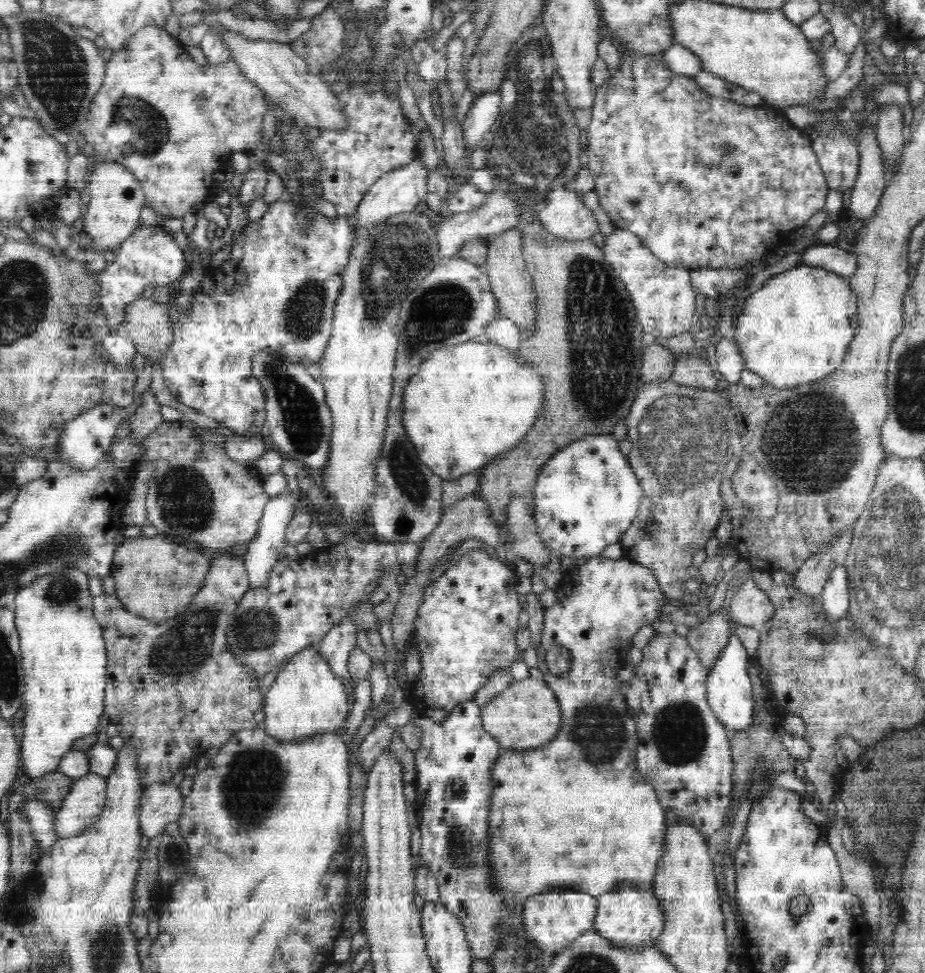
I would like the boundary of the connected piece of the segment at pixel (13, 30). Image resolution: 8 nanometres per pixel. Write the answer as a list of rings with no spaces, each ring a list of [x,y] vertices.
[[[39,12],[2,16],[2,27],[10,32],[9,44],[19,70],[18,89],[37,118],[50,128],[78,130],[88,118],[94,96],[102,87],[105,62],[94,41],[83,38],[58,17]]]

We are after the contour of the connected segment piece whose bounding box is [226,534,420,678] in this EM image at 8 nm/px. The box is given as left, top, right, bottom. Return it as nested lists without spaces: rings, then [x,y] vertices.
[[[347,535],[338,543],[340,552],[334,550],[336,558],[330,560],[328,552],[314,552],[309,555],[298,555],[297,558],[285,556],[272,568],[265,587],[252,587],[244,593],[243,599],[236,605],[235,613],[228,619],[226,638],[228,650],[248,668],[254,676],[263,678],[274,670],[283,660],[299,653],[308,647],[316,646],[336,624],[340,624],[350,614],[350,608],[362,600],[370,600],[372,592],[378,588],[380,574],[393,577],[401,574],[403,564],[416,567],[420,558],[420,544],[394,544],[381,541],[361,542],[357,536]]]

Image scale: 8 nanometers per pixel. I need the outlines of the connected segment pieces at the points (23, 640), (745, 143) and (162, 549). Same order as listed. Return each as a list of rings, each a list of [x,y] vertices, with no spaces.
[[[76,569],[60,570],[59,573],[48,574],[46,577],[36,578],[30,585],[23,586],[16,593],[15,601],[12,608],[15,611],[15,625],[19,634],[19,647],[23,660],[23,669],[25,672],[24,682],[24,725],[22,735],[22,770],[26,770],[26,775],[30,776],[46,776],[46,774],[54,774],[60,768],[59,762],[63,760],[72,744],[78,740],[78,736],[88,736],[98,728],[98,720],[105,712],[104,699],[105,688],[107,684],[107,646],[103,637],[102,629],[99,622],[94,618],[92,594],[88,591],[88,579],[86,574],[82,574]]]
[[[660,50],[648,58],[638,51],[636,54],[626,52],[622,70],[616,76],[612,76],[608,84],[597,90],[588,133],[584,136],[589,158],[586,168],[591,172],[593,179],[593,195],[598,197],[600,207],[608,214],[614,226],[640,237],[652,253],[668,266],[690,271],[746,268],[752,261],[756,262],[774,252],[774,248],[779,249],[780,244],[785,244],[784,240],[790,236],[794,228],[798,228],[823,209],[829,191],[827,179],[815,151],[812,150],[811,140],[791,124],[784,116],[782,108],[772,108],[764,103],[759,106],[745,106],[734,104],[734,101],[728,102],[723,97],[706,96],[696,88],[692,78],[676,76],[663,64],[664,53],[665,50]]]
[[[163,535],[154,537],[138,537],[126,539],[117,547],[111,569],[111,576],[115,580],[115,594],[122,601],[126,610],[142,618],[151,619],[152,622],[164,622],[165,619],[175,618],[178,614],[184,614],[184,610],[190,606],[192,598],[200,590],[205,582],[209,568],[213,560],[204,558],[200,552],[194,552],[190,548],[176,545],[174,542],[164,541]]]

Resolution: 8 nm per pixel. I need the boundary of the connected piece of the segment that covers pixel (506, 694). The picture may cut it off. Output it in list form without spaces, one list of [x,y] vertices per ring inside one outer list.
[[[531,677],[512,684],[481,707],[484,730],[488,731],[503,750],[528,752],[548,746],[561,729],[562,710],[555,691],[544,680]]]

